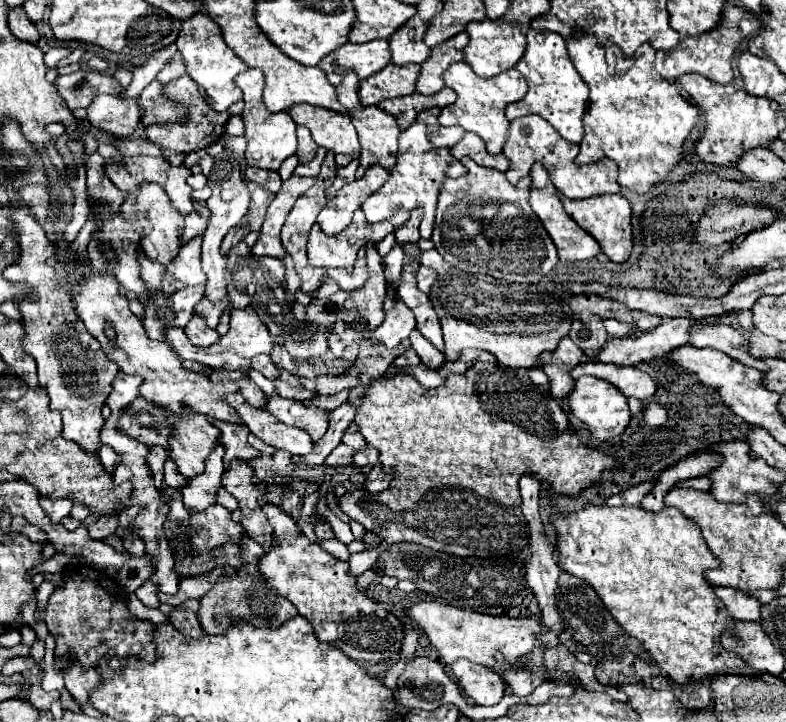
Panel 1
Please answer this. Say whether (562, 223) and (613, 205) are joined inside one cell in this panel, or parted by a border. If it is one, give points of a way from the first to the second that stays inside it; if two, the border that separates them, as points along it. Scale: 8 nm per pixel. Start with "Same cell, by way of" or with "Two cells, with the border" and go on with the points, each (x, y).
Two cells, with the border (563, 201), (562, 204), (570, 218), (596, 239), (601, 251)

